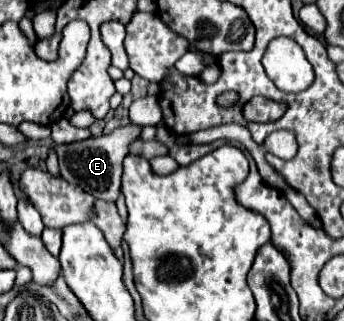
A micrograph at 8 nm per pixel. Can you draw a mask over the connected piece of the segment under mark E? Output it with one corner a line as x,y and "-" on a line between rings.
129,124
129,126
119,126
111,134
103,136
91,136
87,140
79,140
73,144
61,144
55,146
55,152
59,156
59,166
61,166
61,176
75,184
81,186
85,192
93,194
99,200
115,202
119,198
119,186
121,186
121,174
123,174
123,158
129,154
129,144
141,136
141,126

